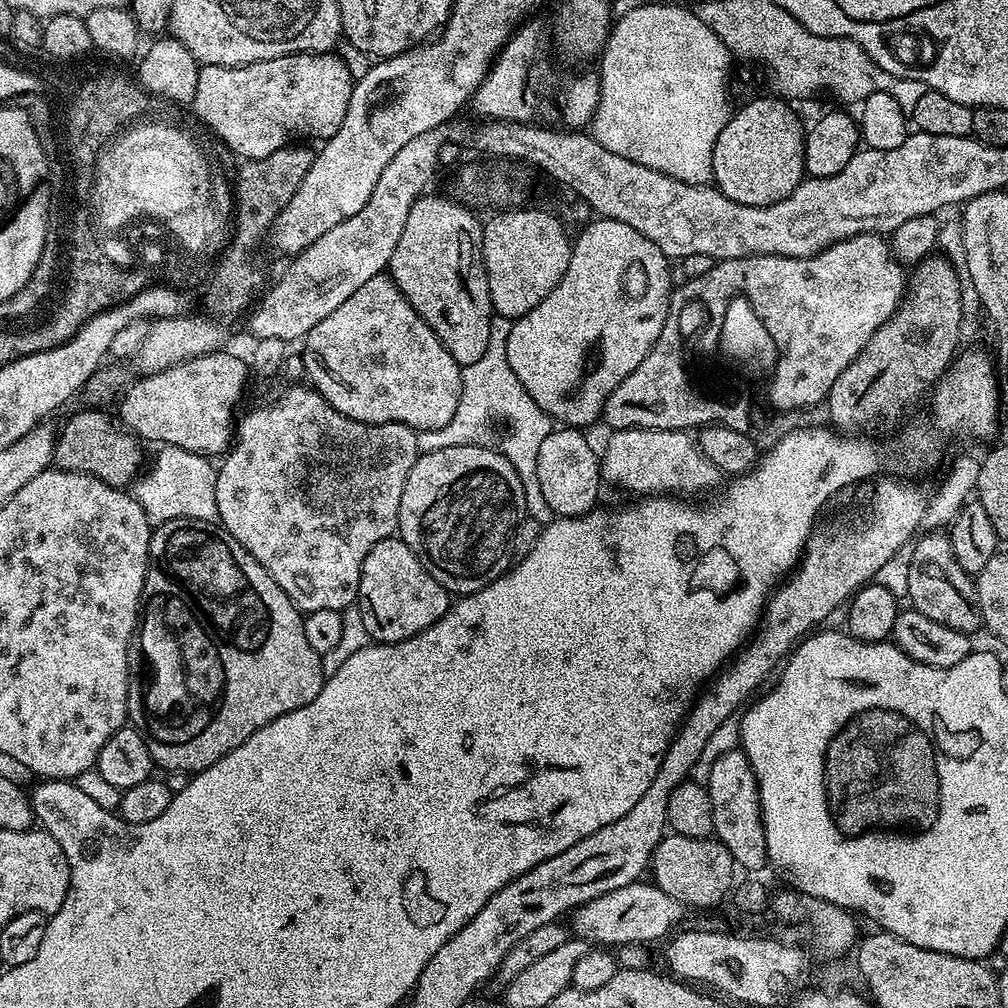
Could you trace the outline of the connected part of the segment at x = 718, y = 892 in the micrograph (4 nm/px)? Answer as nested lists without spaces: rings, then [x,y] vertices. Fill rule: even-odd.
[[[668,834],[658,842],[652,854],[650,880],[689,909],[712,908],[733,891],[732,868],[734,861],[730,850],[726,850],[720,840]]]

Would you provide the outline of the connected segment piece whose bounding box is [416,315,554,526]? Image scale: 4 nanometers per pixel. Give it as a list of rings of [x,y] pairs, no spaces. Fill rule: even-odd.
[[[493,315],[490,322],[490,343],[486,346],[486,354],[478,358],[478,362],[463,365],[462,394],[458,398],[458,410],[454,410],[454,418],[446,422],[438,430],[416,433],[417,453],[446,450],[446,446],[462,446],[487,441],[488,431],[492,424],[499,420],[508,423],[504,437],[498,443],[499,451],[514,466],[518,478],[524,487],[524,510],[533,516],[541,526],[549,524],[554,519],[550,506],[546,506],[546,498],[542,498],[542,486],[538,483],[538,449],[546,434],[550,434],[554,427],[552,417],[548,416],[526,394],[526,386],[518,382],[518,374],[510,370],[510,362],[506,358],[506,342],[512,329],[512,320],[506,316]]]

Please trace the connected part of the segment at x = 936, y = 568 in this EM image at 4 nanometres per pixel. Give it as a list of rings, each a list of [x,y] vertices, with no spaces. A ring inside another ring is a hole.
[[[943,531],[923,536],[911,545],[912,557],[908,560],[908,596],[912,599],[911,607],[926,614],[926,618],[931,618],[933,622],[942,622],[942,626],[950,626],[950,630],[975,633],[975,628],[979,629],[982,624],[980,610],[975,599],[960,589],[967,584],[969,587],[969,573],[962,571],[958,566],[954,550]]]

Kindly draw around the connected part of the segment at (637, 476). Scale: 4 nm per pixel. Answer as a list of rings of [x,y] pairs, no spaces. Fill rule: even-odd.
[[[622,428],[611,433],[600,456],[600,475],[605,481],[617,484],[636,494],[679,494],[696,498],[699,492],[716,488],[722,473],[702,454],[699,443],[687,431],[658,430],[657,428]]]

